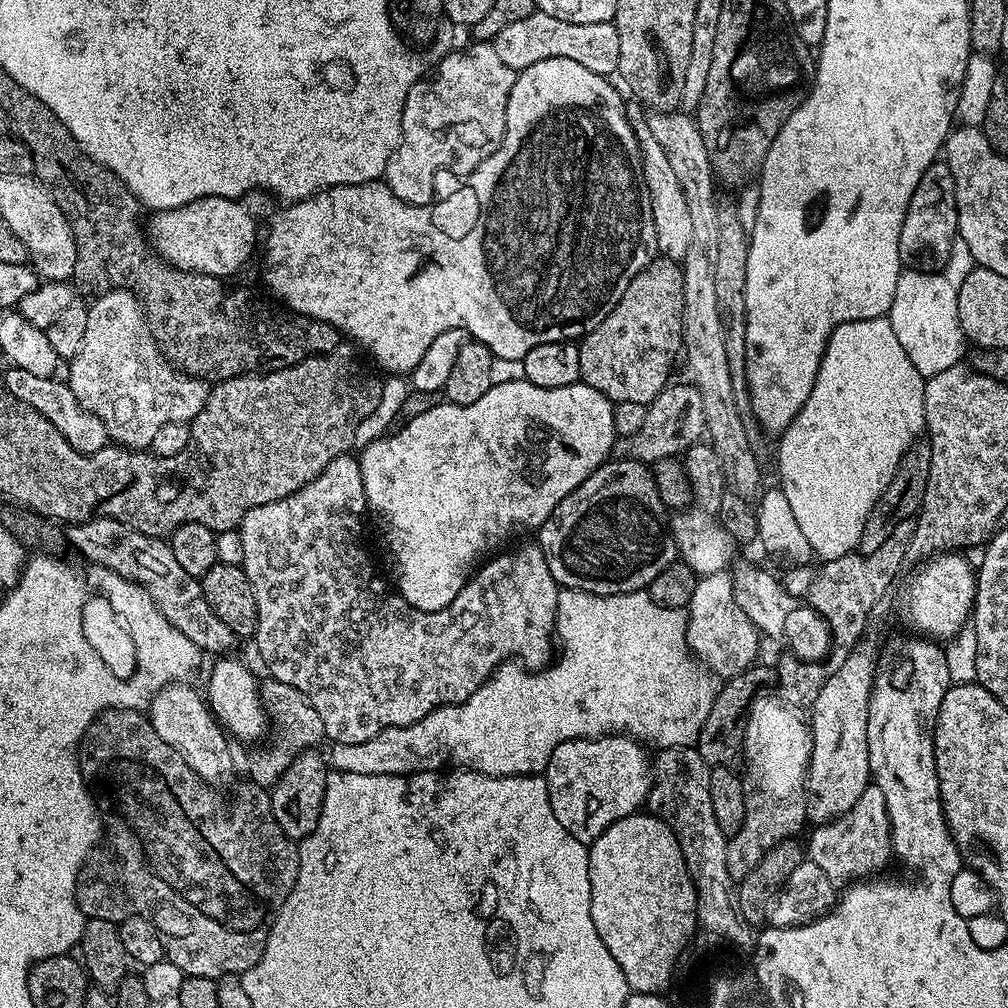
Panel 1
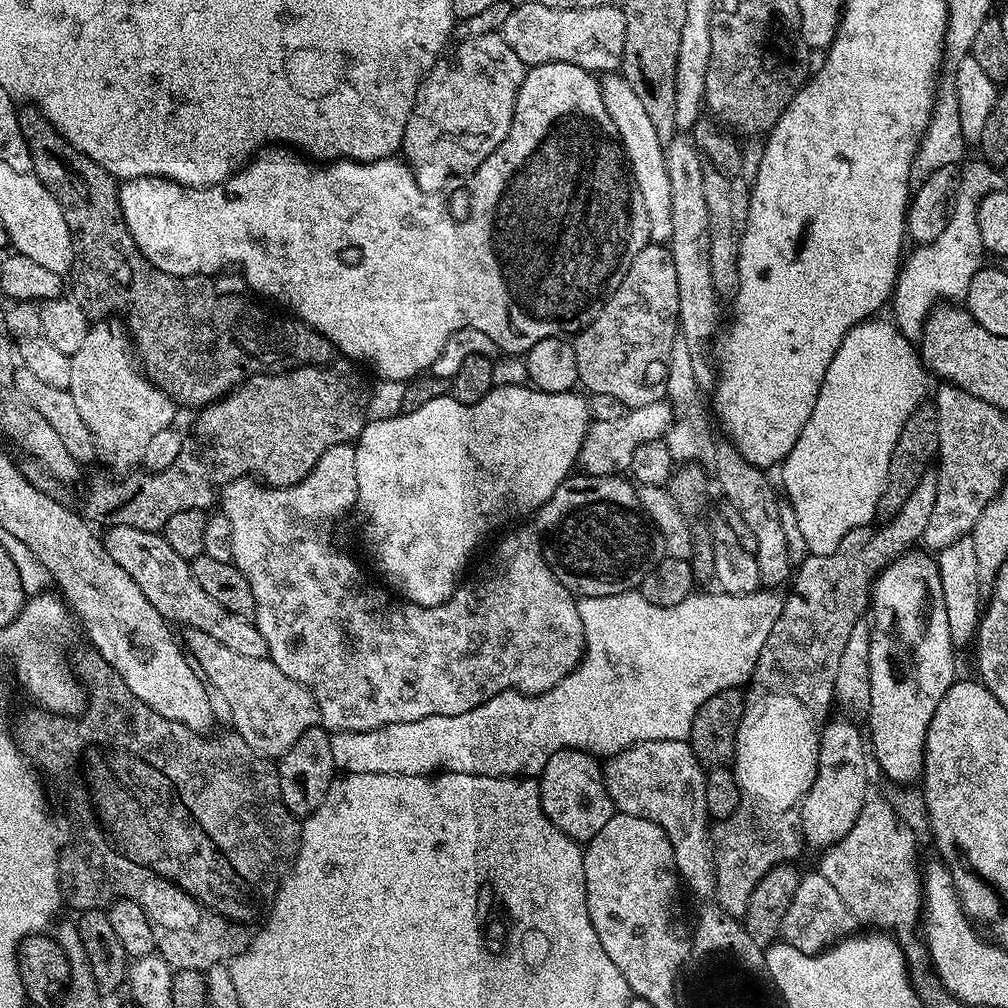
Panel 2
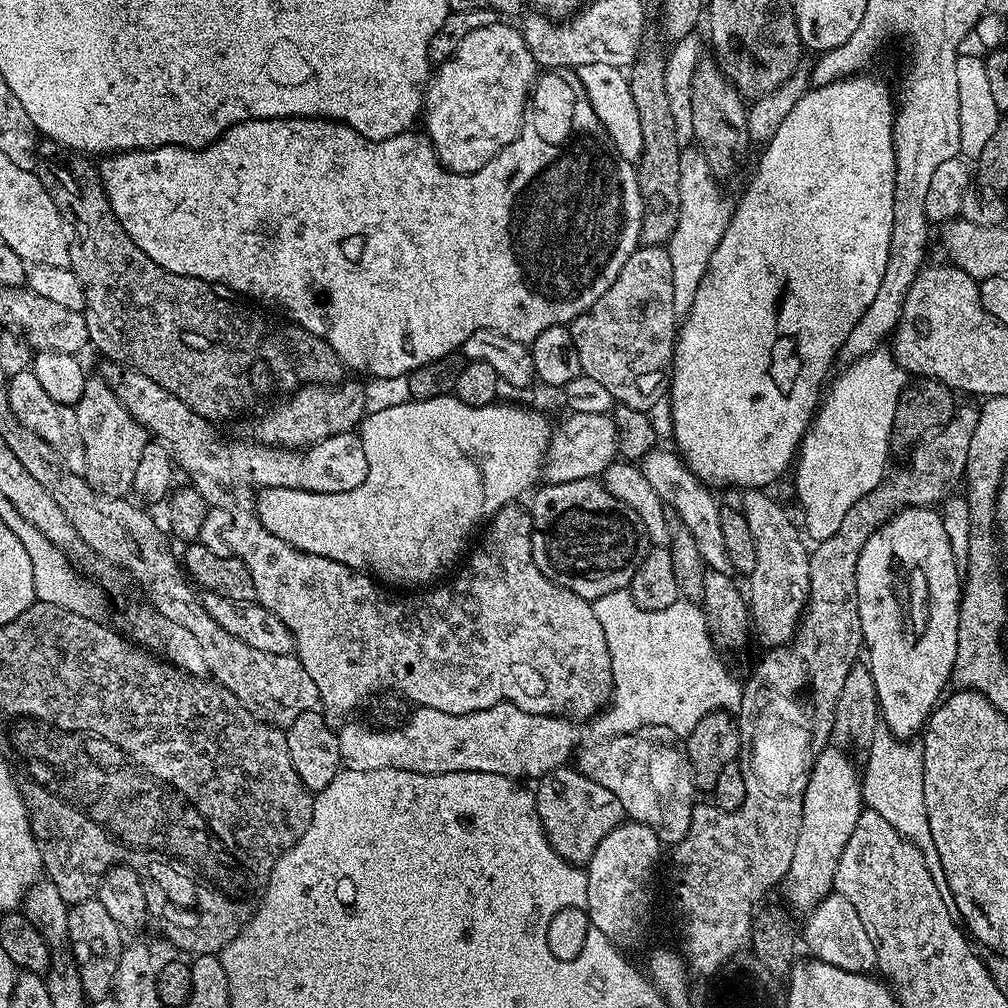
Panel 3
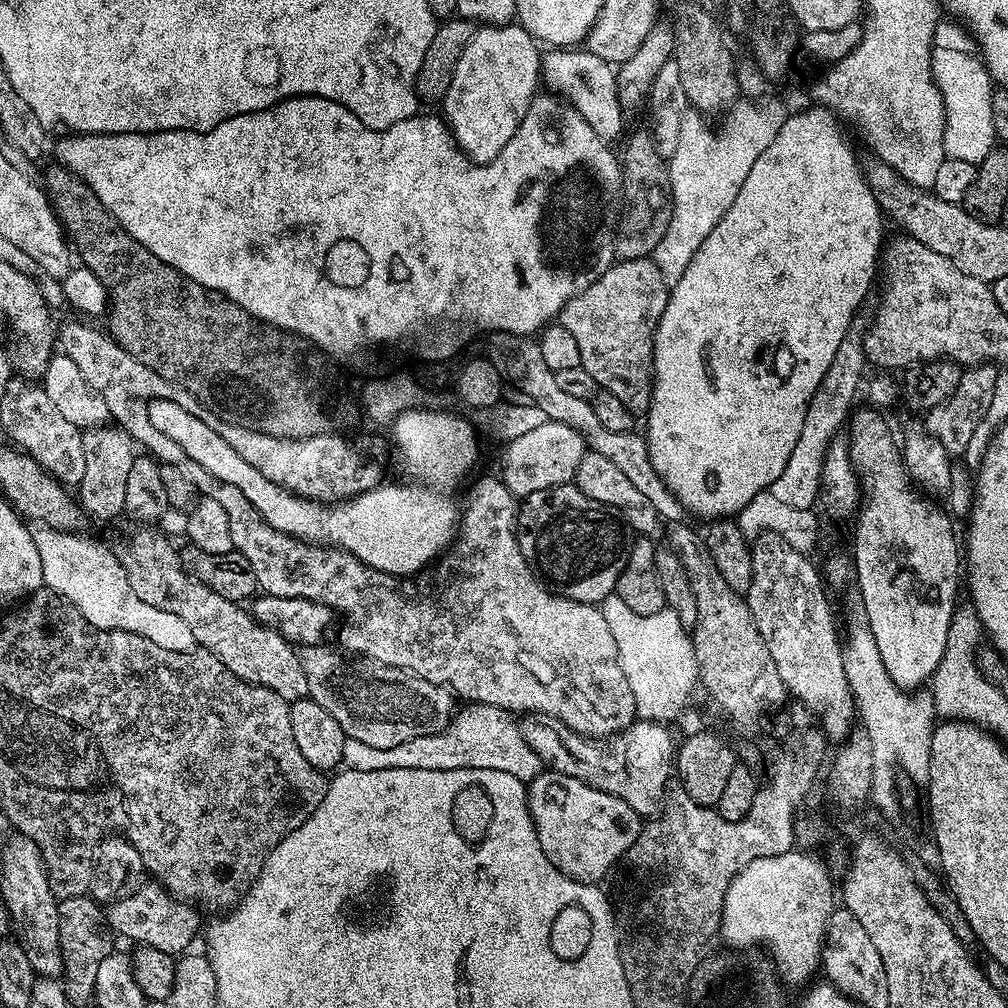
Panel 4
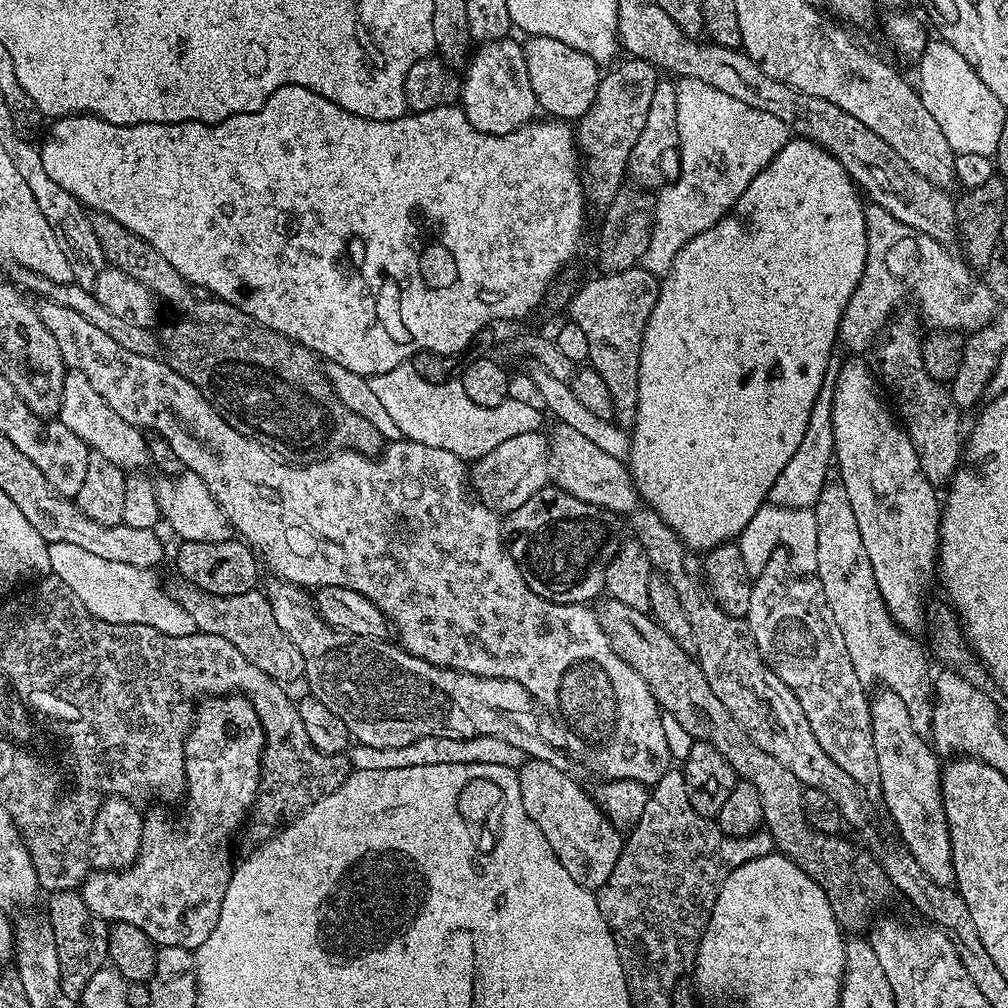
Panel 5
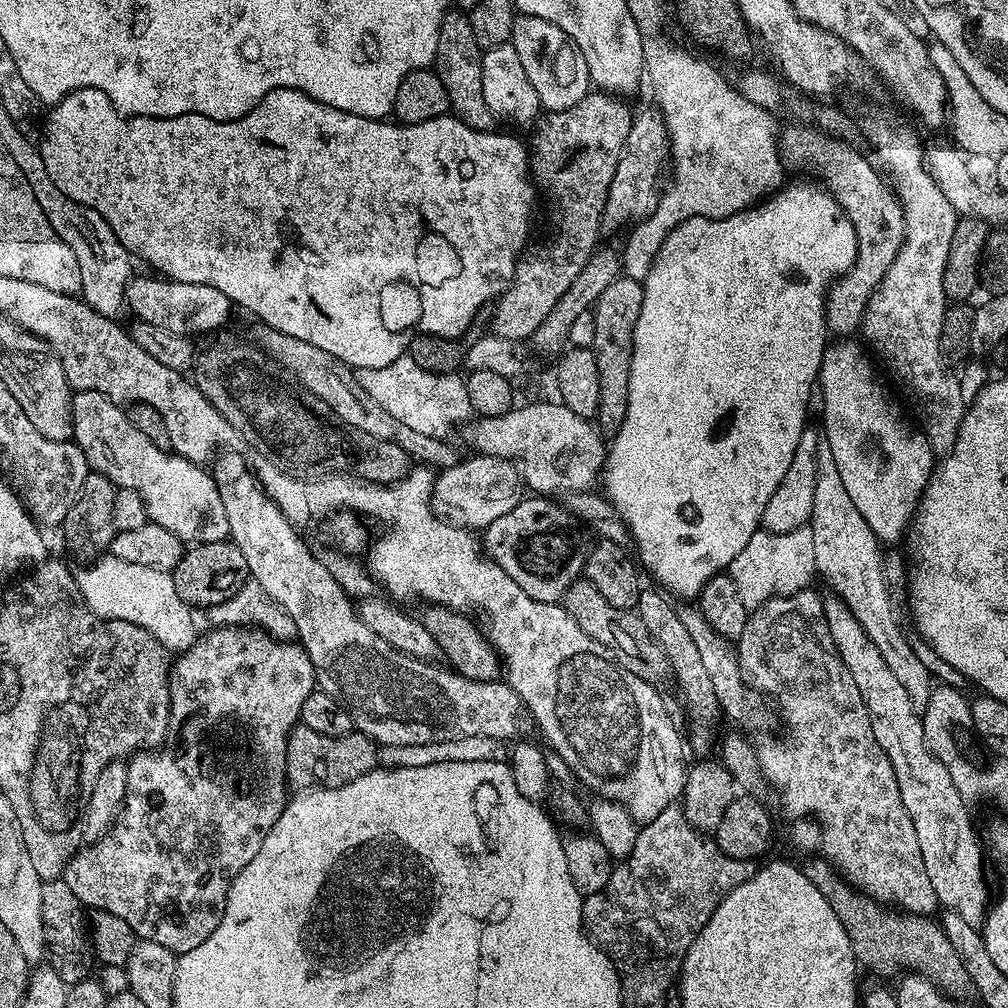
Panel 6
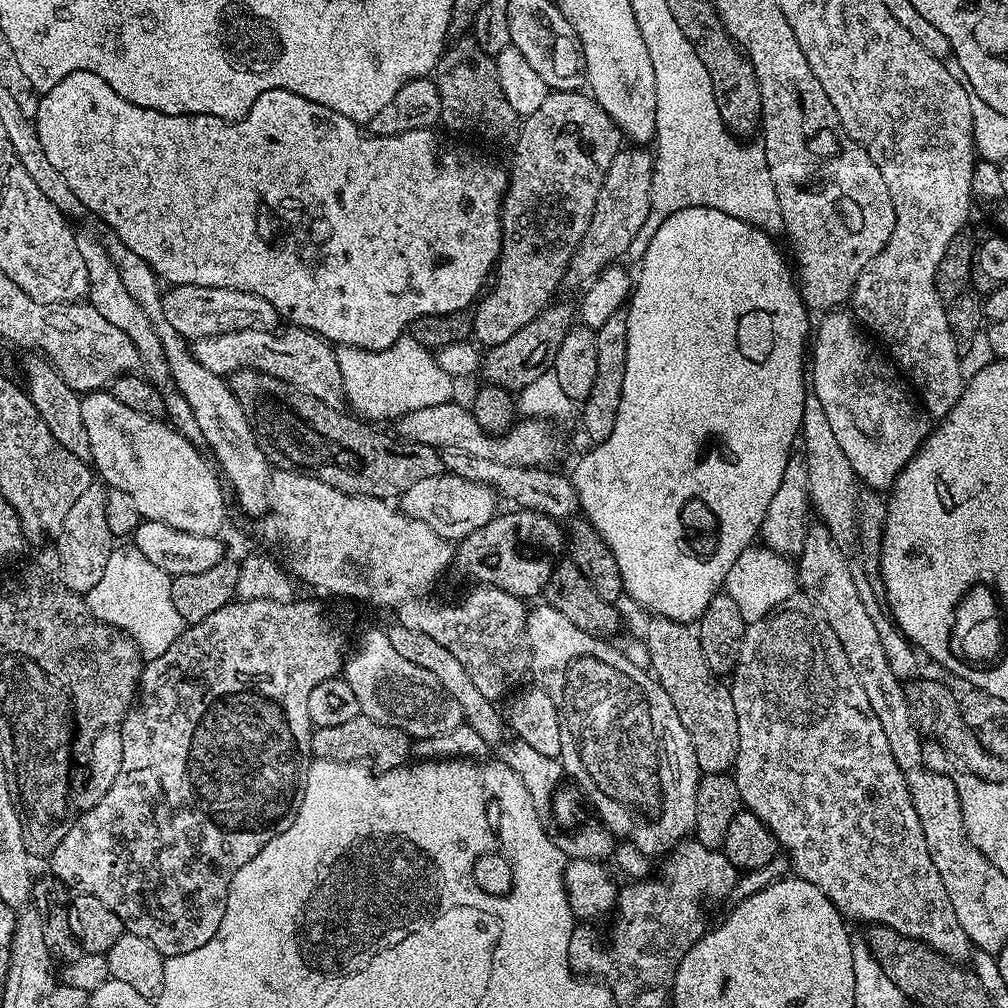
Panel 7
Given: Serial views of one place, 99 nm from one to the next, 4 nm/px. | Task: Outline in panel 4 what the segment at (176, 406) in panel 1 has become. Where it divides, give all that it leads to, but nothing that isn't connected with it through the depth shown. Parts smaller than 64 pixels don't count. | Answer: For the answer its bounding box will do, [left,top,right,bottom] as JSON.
[78,426,137,520]

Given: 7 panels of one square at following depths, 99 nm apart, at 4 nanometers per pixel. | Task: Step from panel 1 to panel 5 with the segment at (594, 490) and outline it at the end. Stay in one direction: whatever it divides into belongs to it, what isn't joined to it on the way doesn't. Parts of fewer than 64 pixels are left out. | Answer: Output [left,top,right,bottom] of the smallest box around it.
[507,486,622,605]

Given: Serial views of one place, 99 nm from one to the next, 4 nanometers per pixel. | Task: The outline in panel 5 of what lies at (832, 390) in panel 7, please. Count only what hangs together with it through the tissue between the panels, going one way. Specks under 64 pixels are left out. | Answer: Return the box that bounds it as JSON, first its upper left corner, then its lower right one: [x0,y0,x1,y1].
[834,358,942,634]

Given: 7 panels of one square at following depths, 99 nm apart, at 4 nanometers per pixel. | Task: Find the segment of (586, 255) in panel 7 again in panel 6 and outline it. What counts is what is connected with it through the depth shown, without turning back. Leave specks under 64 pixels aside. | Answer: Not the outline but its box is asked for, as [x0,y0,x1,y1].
[602,106,669,233]

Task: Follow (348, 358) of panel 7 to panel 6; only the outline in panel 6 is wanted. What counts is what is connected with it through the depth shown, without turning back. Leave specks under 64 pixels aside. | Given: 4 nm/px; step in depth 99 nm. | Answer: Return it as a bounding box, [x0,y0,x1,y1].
[356,354,474,441]

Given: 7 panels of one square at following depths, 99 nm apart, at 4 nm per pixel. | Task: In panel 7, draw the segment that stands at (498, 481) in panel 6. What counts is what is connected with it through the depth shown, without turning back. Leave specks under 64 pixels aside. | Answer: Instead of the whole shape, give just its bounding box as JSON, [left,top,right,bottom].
[398,474,498,542]

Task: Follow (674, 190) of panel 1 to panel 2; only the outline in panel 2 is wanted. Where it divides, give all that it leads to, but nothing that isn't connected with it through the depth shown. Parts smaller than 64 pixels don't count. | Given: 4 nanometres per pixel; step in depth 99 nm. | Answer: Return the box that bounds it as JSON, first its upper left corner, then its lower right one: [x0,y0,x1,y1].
[600,74,672,245]

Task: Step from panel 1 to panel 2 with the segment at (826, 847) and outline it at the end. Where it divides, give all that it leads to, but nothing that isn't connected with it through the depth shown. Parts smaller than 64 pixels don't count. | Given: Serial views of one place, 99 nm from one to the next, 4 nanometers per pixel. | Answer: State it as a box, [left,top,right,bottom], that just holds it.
[818,798,924,930]

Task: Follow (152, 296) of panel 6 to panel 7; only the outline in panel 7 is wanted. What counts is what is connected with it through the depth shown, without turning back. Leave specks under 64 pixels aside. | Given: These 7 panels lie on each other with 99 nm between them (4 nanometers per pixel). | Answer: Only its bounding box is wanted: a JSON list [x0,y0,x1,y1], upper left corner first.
[160,284,282,342]

